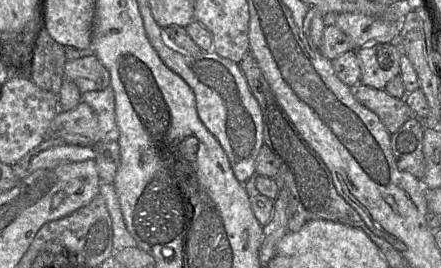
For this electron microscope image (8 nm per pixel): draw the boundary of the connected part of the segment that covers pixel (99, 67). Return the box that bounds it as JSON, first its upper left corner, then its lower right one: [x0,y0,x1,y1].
[65,54,111,94]

